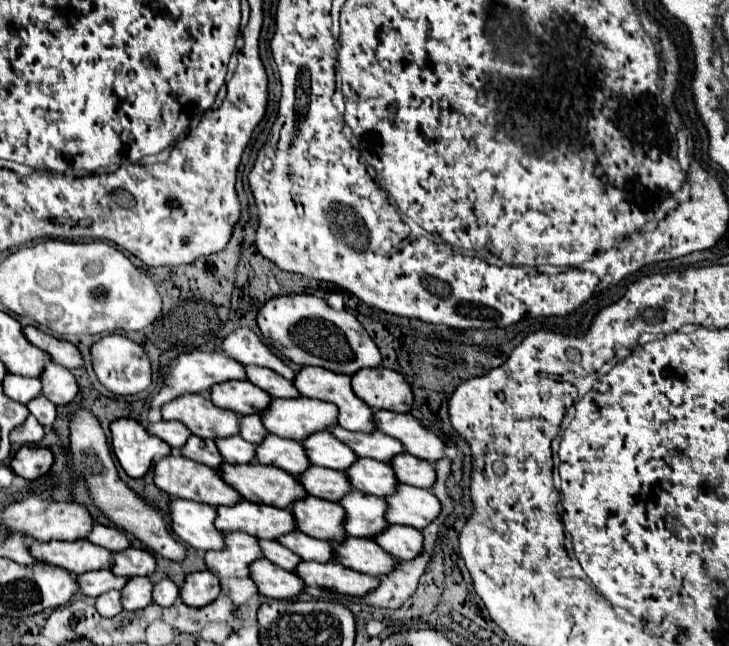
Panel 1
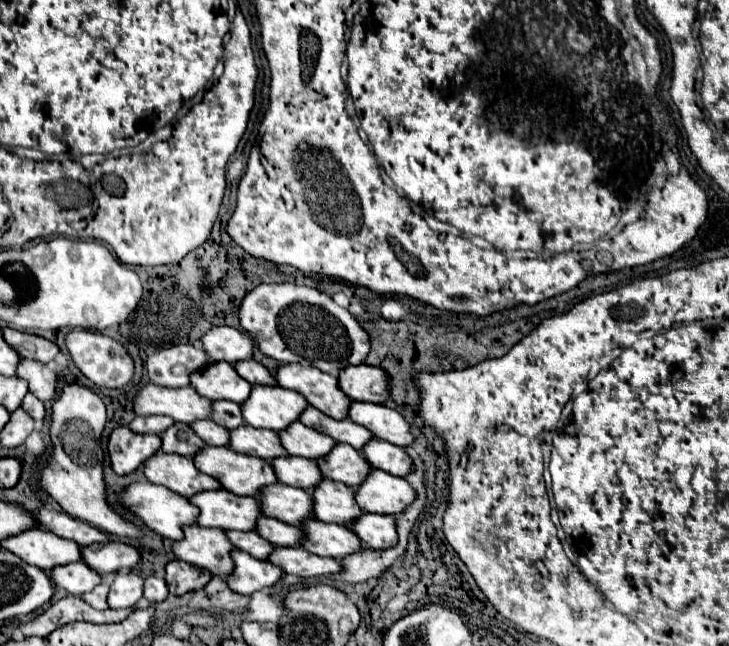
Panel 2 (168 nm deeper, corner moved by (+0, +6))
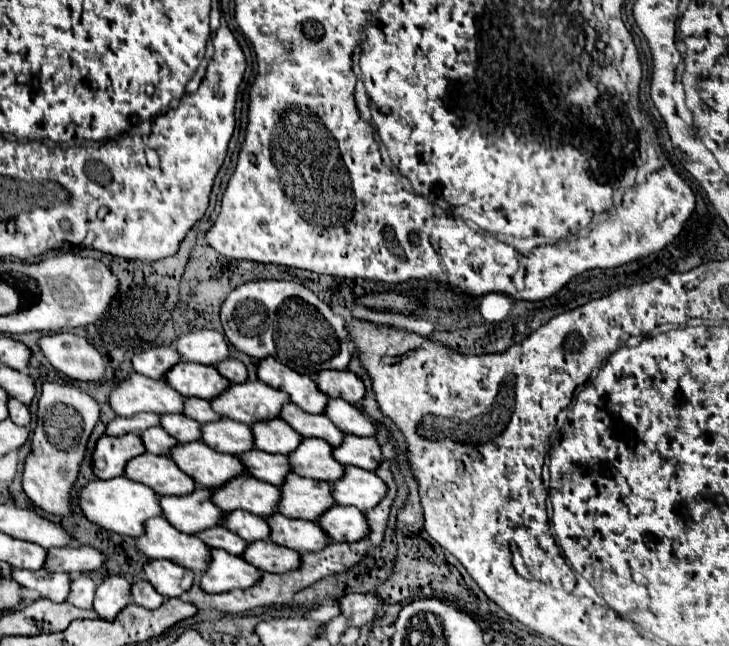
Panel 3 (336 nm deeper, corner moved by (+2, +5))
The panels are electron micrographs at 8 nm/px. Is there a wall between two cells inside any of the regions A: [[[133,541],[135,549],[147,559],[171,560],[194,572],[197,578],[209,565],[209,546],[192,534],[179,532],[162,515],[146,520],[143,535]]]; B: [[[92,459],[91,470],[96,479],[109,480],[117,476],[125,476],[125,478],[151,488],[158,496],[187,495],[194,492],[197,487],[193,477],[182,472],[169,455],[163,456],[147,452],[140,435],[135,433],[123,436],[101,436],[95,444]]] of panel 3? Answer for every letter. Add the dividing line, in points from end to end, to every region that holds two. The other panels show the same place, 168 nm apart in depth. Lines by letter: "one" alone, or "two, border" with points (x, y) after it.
A: one
B: two, border (145, 452), (135, 455), (124, 466), (124, 475)

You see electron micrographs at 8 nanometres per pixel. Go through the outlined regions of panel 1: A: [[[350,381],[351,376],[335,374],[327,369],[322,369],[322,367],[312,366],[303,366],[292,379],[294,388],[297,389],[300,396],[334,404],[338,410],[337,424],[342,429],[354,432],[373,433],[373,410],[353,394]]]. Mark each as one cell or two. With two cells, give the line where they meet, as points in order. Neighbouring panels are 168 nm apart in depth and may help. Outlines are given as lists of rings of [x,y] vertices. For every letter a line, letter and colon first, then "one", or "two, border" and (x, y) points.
A: one

